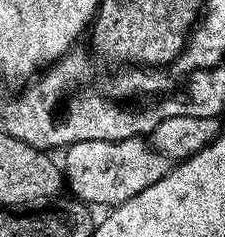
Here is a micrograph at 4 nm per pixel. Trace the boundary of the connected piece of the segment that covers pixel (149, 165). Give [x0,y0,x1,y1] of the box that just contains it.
[62,136,169,206]

